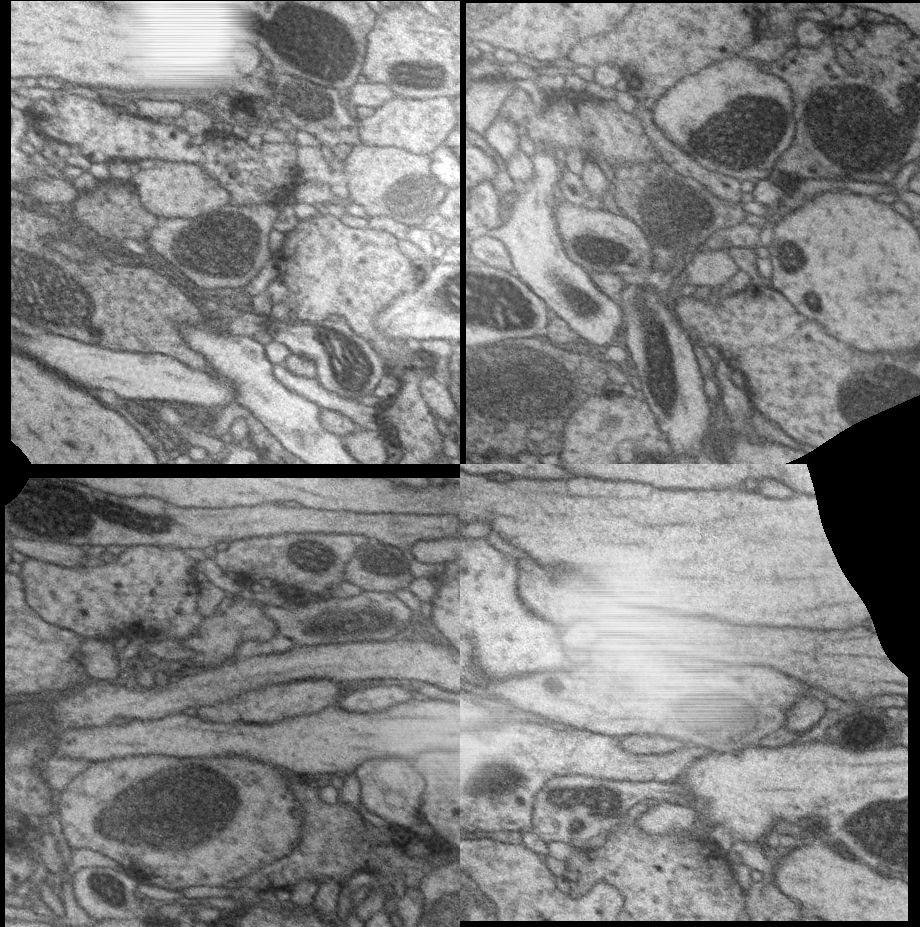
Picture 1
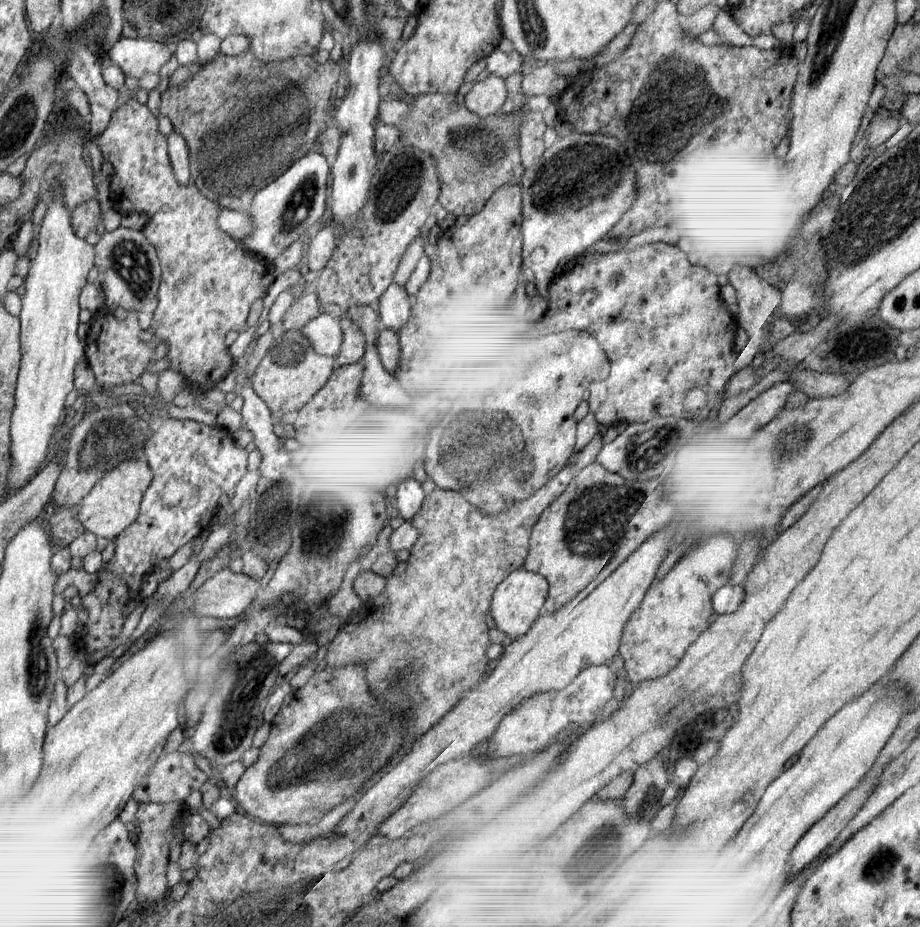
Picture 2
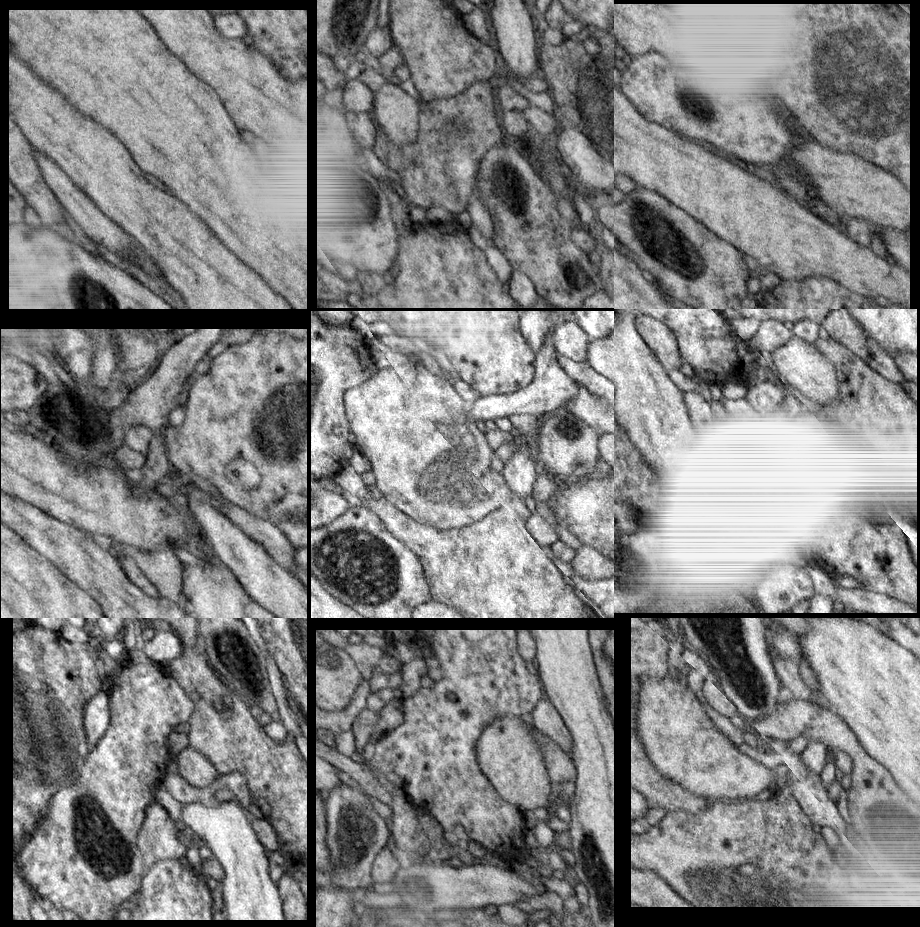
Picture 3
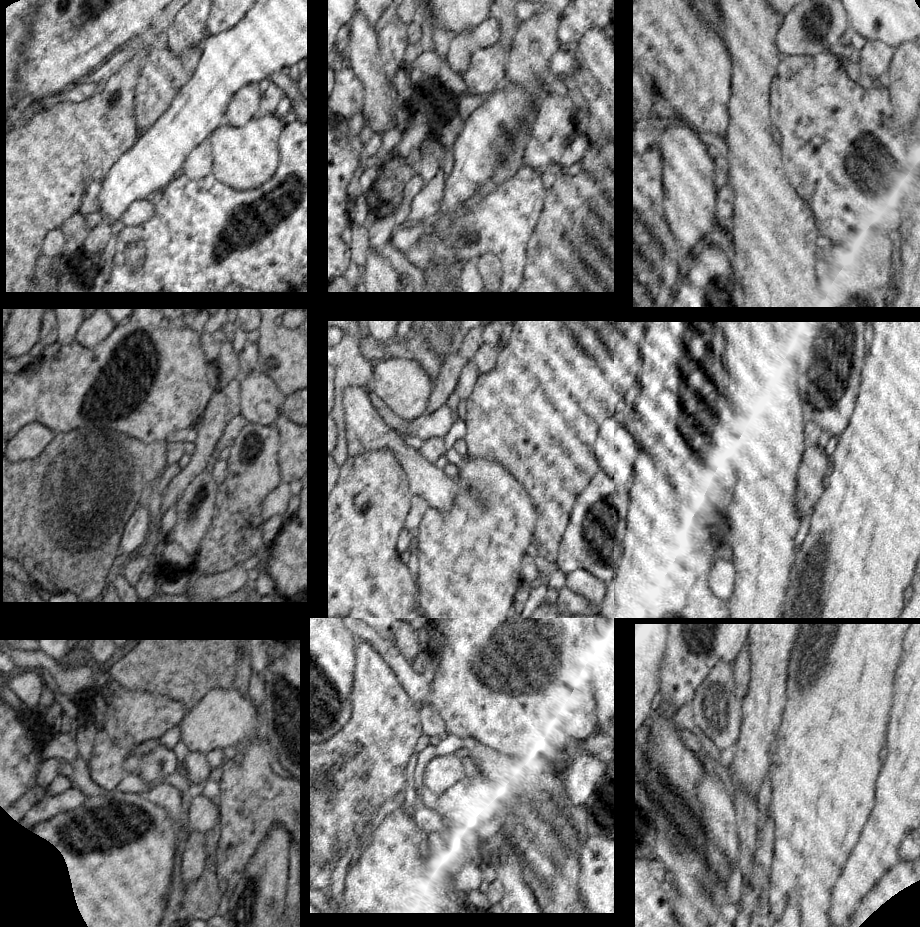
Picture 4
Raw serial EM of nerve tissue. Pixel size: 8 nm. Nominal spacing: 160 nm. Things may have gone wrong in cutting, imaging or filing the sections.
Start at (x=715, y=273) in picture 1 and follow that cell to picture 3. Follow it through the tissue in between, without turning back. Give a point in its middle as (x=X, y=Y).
(x=398, y=112)

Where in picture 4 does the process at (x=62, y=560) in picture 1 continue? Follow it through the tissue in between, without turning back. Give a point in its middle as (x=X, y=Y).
(x=874, y=59)

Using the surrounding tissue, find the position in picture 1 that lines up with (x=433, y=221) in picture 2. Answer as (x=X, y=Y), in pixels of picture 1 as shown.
(x=591, y=197)

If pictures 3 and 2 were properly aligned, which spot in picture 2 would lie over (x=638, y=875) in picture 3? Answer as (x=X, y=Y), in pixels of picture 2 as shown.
(x=351, y=911)

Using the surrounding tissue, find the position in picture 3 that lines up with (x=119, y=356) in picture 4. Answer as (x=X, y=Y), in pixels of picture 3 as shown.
(x=114, y=830)

